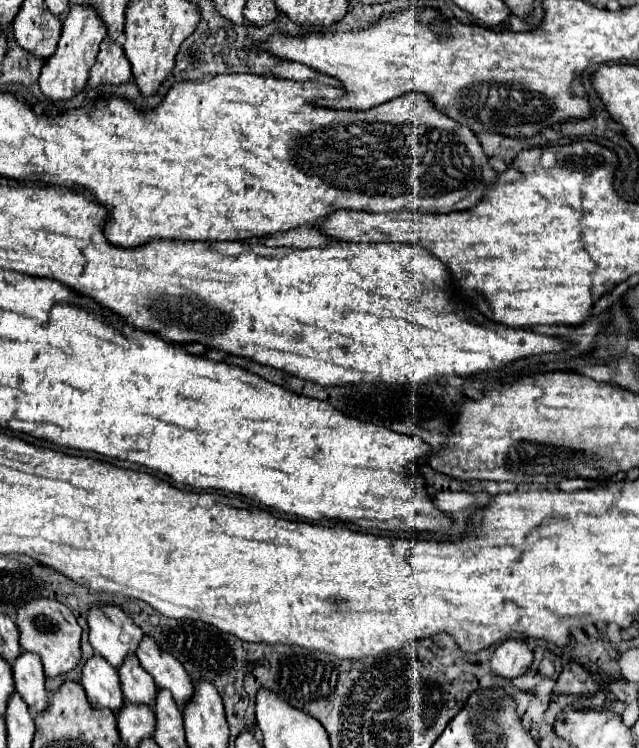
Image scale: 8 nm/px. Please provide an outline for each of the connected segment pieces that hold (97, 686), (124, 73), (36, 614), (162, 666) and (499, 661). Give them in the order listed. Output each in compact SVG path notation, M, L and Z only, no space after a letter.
M92 656L86 660L80 676L80 684L86 690L88 702L94 708L110 708L118 712L122 706L122 690L118 680L118 670L110 666L102 656Z
M106 38L100 44L100 52L98 52L98 60L90 70L90 78L88 84L90 86L98 86L98 84L112 84L118 86L122 82L128 82L132 78L130 72L130 62L124 56L124 50L118 42Z
M34 598L18 610L16 626L20 630L20 646L28 652L36 652L44 664L44 672L48 676L62 676L72 670L80 660L80 626L70 616L70 610L58 602L48 598Z
M152 636L142 638L140 648L136 650L136 656L138 656L142 668L148 674L152 674L156 686L170 690L176 704L182 708L182 704L186 704L186 700L194 692L194 684L192 684L190 676L186 674L184 666L172 654L160 650Z
M506 640L502 642L492 656L492 672L512 680L522 676L532 664L534 650L526 640Z

